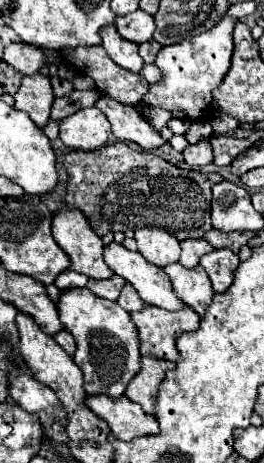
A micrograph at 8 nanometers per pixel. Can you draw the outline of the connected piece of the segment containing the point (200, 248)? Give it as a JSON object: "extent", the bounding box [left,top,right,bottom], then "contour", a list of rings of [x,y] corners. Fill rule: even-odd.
{"extent":[180,238,214,268],"contour":[[[190,238],[190,240],[182,240],[180,242],[182,246],[182,256],[180,256],[180,264],[186,266],[186,268],[194,268],[198,266],[198,260],[200,256],[204,256],[206,252],[214,250],[206,240],[196,240],[196,238]]]}

